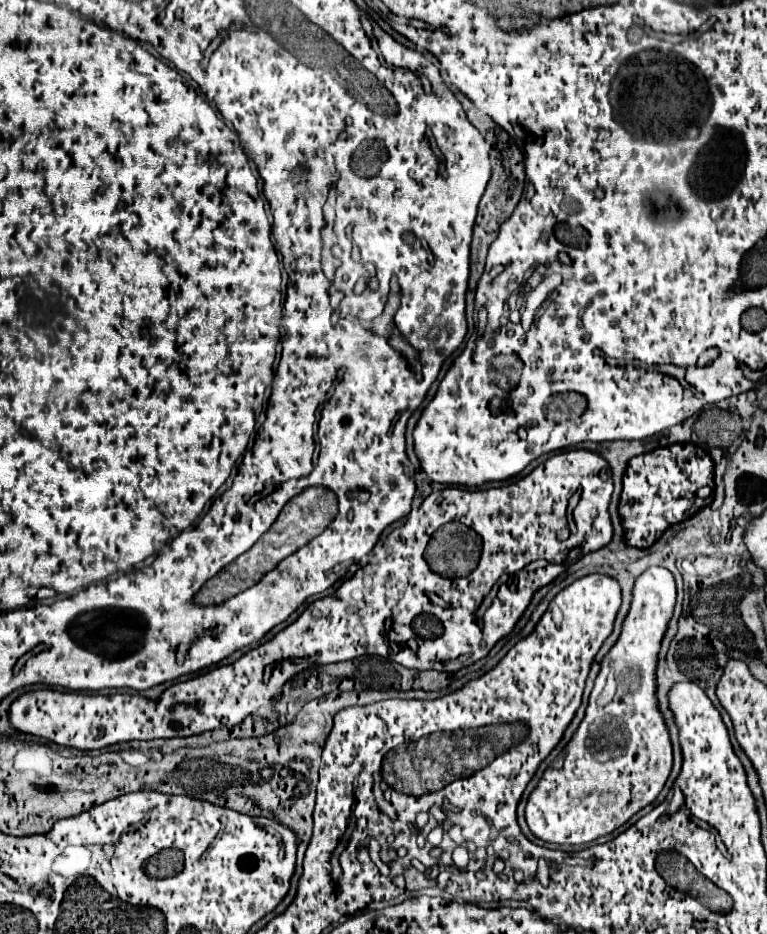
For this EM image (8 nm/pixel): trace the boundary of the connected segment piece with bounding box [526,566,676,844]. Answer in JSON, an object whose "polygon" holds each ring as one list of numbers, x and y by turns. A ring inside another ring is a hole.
{"polygon":[[654,566,654,568,648,568,644,574,640,574,640,578,634,584,634,600,624,620,622,634,602,660,602,670,596,678,586,716,578,726,574,738,564,748,564,754,550,766,550,770,544,772,542,780,538,782,538,786,528,798,526,822,536,838,544,842,554,842,554,844,592,842,600,836,612,834,616,828,626,824,634,814,638,814,642,808,652,804,662,792,672,772,674,756,672,756,670,732,666,728,662,712,658,710,656,664,658,664,662,638,674,614,674,604,676,604,676,582,670,570],[610,674,614,674,614,680,618,684,616,686,618,698,612,698,612,702,608,702,606,706,598,706,596,698]]}

